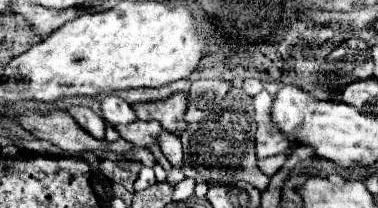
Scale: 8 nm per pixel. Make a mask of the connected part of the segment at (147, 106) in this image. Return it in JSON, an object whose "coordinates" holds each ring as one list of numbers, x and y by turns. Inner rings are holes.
{"coordinates":[[176,92,164,100,152,100,152,102,136,102,132,104,132,110,140,120,158,120,164,130,182,134,186,128,186,122,182,120,186,112,186,94]]}

